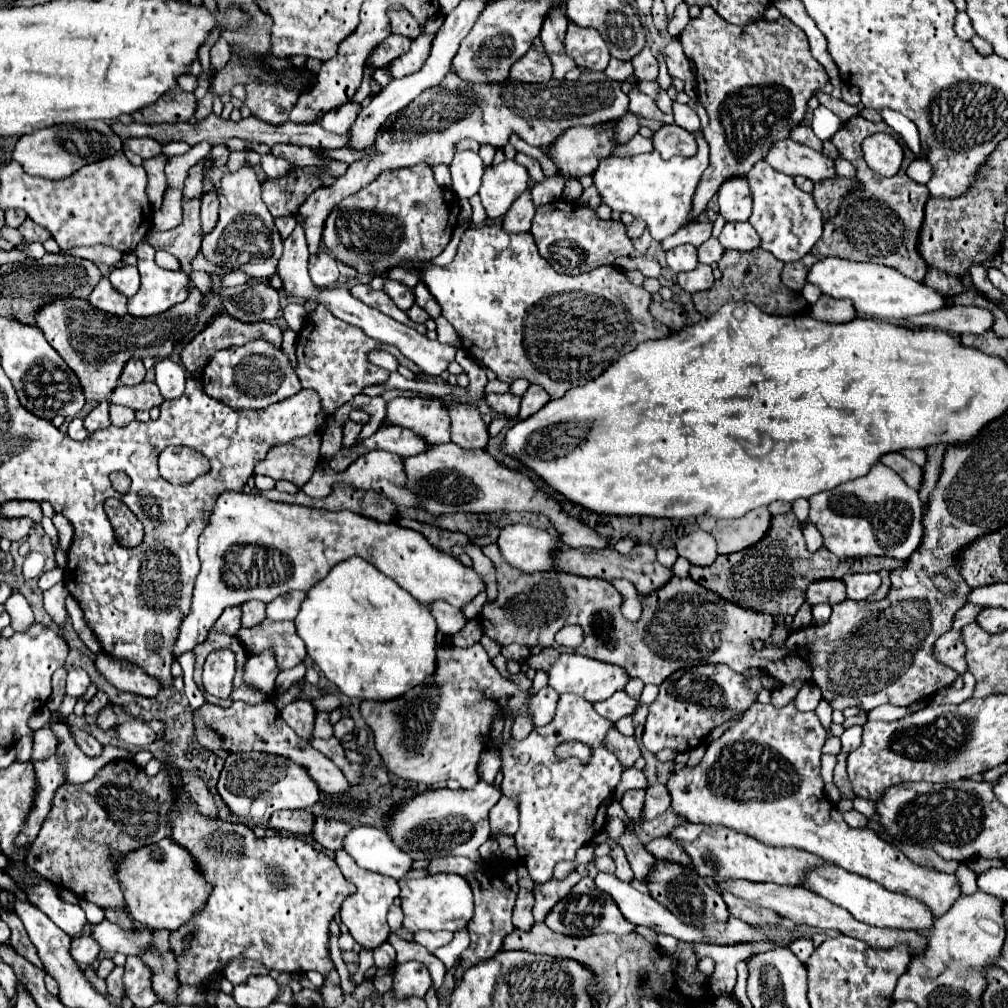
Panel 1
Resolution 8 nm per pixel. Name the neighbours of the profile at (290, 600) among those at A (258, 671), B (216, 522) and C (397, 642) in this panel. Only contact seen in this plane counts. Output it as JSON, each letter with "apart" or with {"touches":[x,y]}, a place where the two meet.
{"A":"apart","B":{"touches":[286,593]},"C":{"touches":[301,606]}}

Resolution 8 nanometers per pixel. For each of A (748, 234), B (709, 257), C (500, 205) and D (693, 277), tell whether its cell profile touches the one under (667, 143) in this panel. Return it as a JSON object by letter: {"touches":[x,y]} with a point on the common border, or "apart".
{"A":"apart","B":"apart","C":"apart","D":"apart"}

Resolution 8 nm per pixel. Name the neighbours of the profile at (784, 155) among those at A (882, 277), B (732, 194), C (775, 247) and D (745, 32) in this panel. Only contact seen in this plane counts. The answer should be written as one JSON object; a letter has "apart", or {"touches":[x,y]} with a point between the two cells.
{"A":"apart","B":"apart","C":{"touches":[777,170]},"D":{"touches":[774,144]}}

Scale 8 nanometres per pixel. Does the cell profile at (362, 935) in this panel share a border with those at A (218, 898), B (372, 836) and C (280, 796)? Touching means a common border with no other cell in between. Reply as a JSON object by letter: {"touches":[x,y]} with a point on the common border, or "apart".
{"A":{"touches":[345,879]},"B":{"touches":[367,869]},"C":"apart"}

